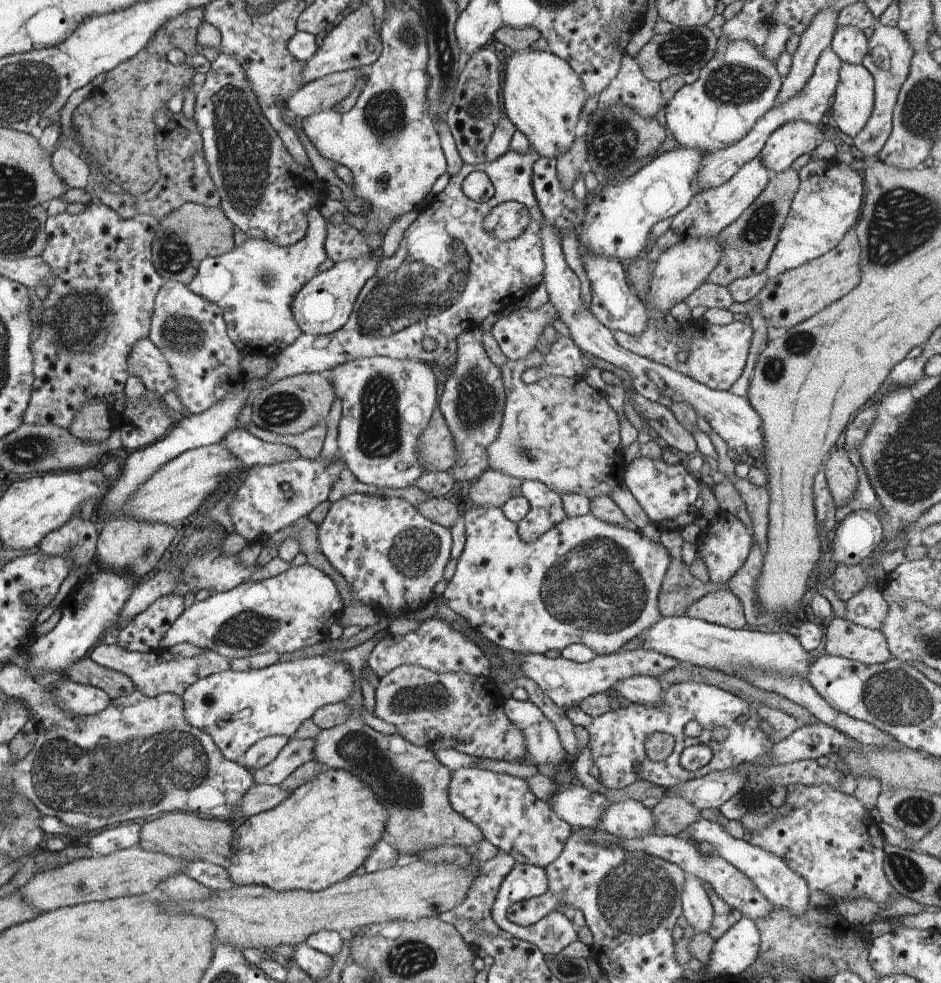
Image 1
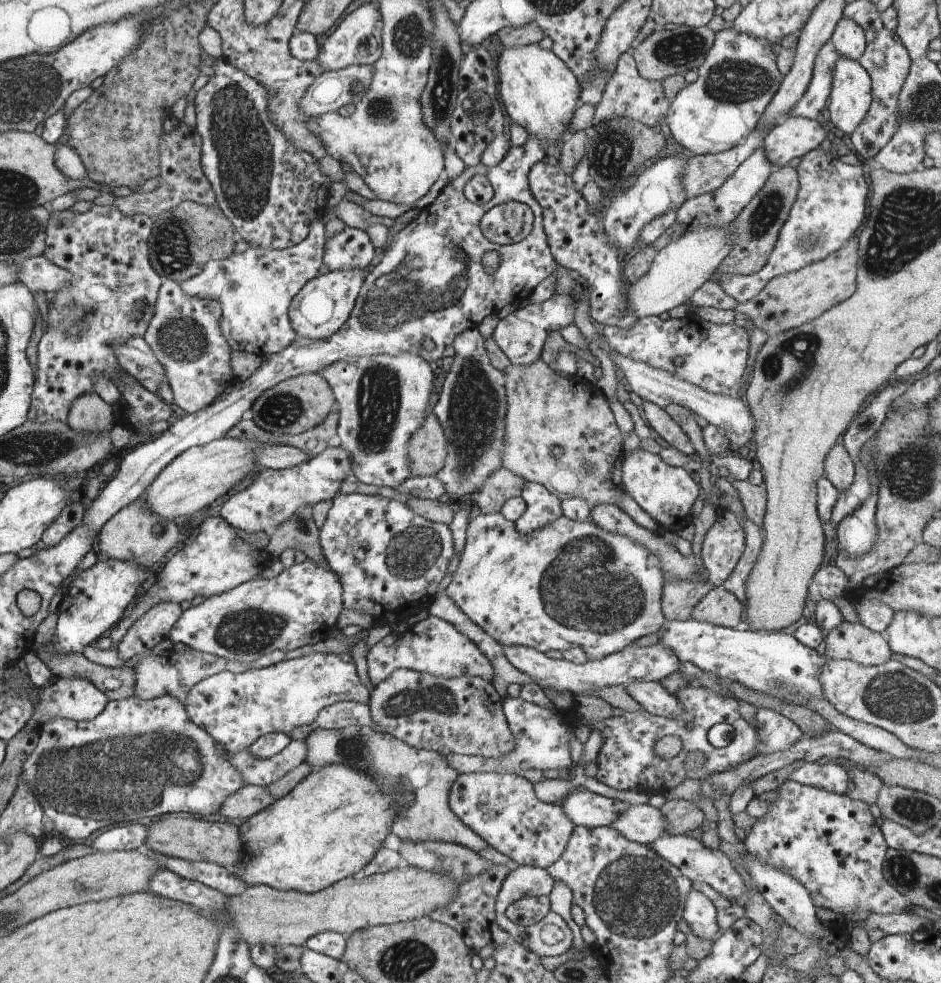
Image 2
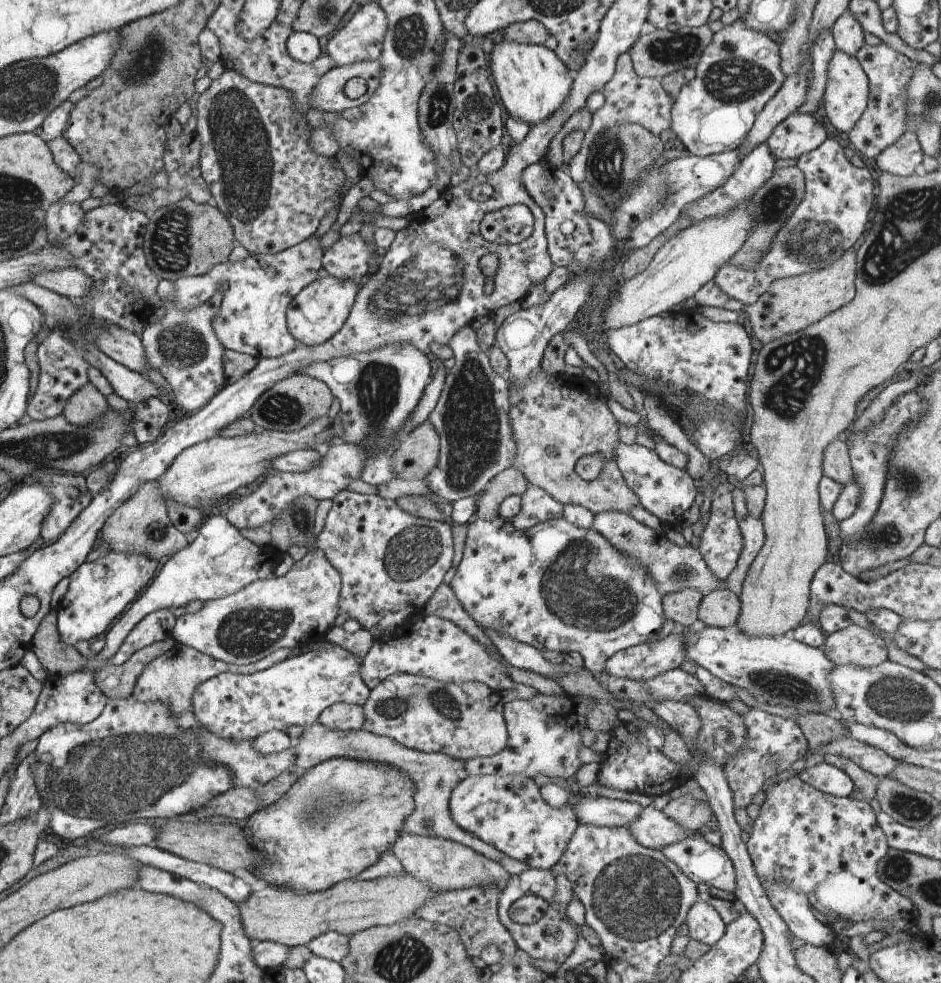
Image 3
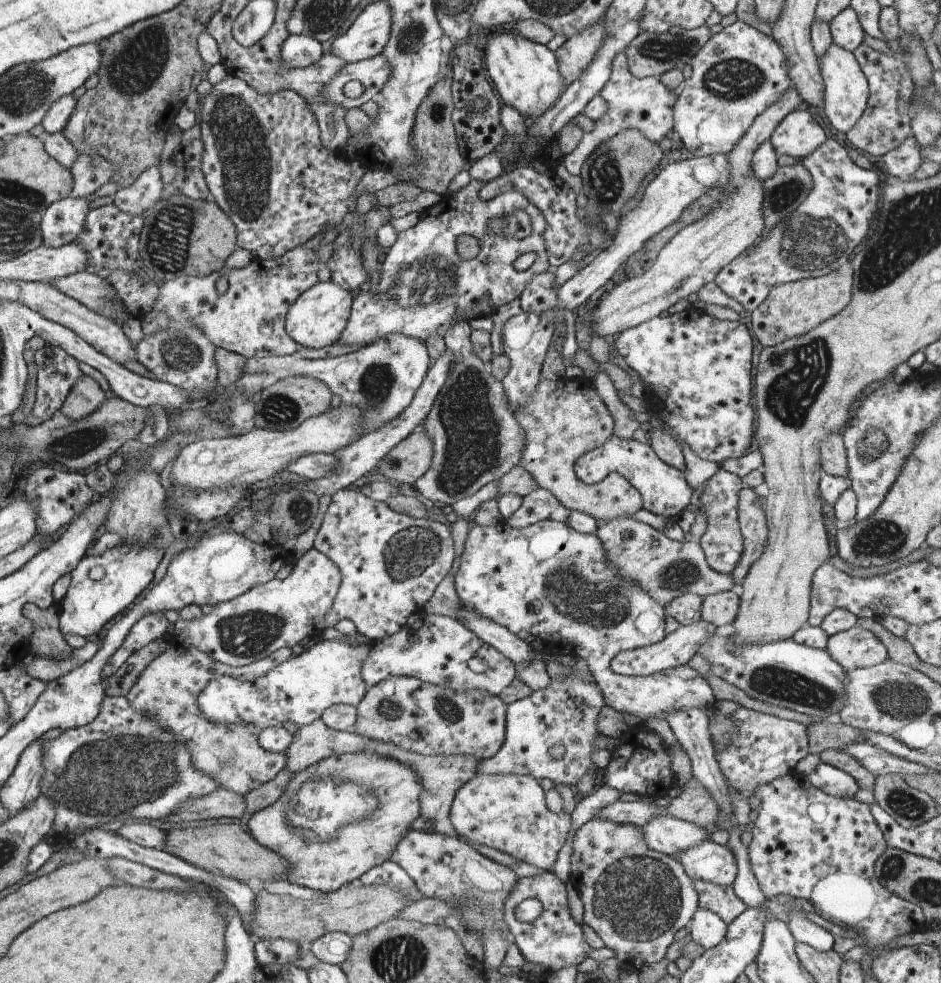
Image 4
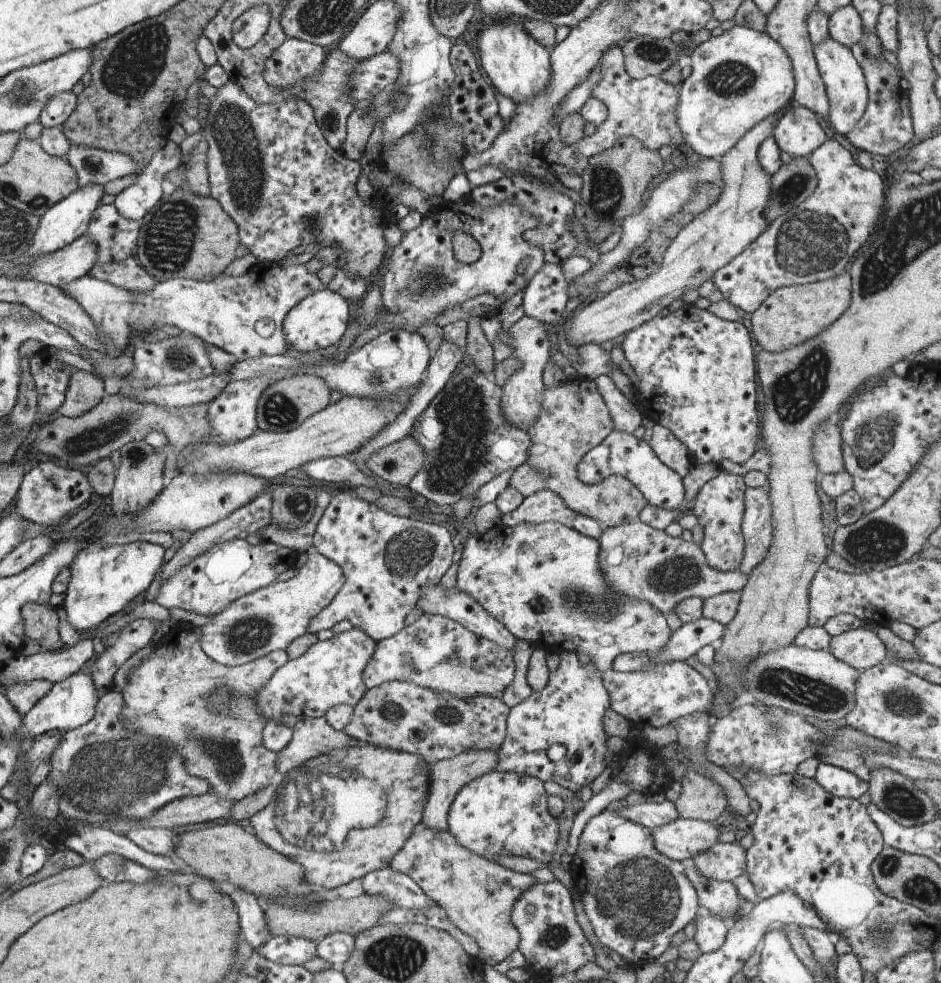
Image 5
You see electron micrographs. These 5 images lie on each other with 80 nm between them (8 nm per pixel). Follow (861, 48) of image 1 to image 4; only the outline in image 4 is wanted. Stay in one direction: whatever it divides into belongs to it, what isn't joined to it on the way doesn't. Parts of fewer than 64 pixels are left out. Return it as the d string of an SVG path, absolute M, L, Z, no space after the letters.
M852 7L839 12L830 22L829 27L833 42L838 46L852 51L864 40L865 30L860 24L858 15Z

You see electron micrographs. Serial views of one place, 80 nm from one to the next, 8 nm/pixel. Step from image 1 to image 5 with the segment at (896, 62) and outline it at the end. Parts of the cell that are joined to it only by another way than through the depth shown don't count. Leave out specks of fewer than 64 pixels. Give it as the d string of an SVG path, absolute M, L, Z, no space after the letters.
M859 43L855 44L851 51L863 68L869 90L869 101L864 116L847 134L847 138L858 150L870 152L870 154L890 155L904 148L915 135L904 78L900 68L894 69L884 58L876 61L867 57L863 46Z

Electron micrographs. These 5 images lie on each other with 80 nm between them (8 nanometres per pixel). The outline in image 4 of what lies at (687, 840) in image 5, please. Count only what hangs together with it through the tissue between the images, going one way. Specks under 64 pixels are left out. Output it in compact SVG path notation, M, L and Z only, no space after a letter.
M668 815L656 816L641 829L648 848L671 857L698 845L702 840L708 839L711 833L711 829Z

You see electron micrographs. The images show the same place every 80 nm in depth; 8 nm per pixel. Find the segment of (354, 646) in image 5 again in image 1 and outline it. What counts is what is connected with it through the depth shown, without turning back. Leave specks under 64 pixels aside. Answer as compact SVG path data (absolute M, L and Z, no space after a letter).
M324 655L277 662L263 669L245 671L227 670L211 674L190 685L181 696L185 703L185 717L191 725L206 731L227 759L242 763L246 751L255 742L270 735L292 738L298 727L323 706L345 701L353 694L354 674L344 661L332 660Z

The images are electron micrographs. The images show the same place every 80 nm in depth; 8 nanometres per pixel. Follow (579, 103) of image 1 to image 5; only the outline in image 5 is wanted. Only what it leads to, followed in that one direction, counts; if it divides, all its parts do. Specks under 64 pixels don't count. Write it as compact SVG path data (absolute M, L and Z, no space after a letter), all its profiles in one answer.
M494 19L478 36L480 64L493 88L509 96L515 103L524 102L541 93L551 77L551 51L542 46L521 23Z

